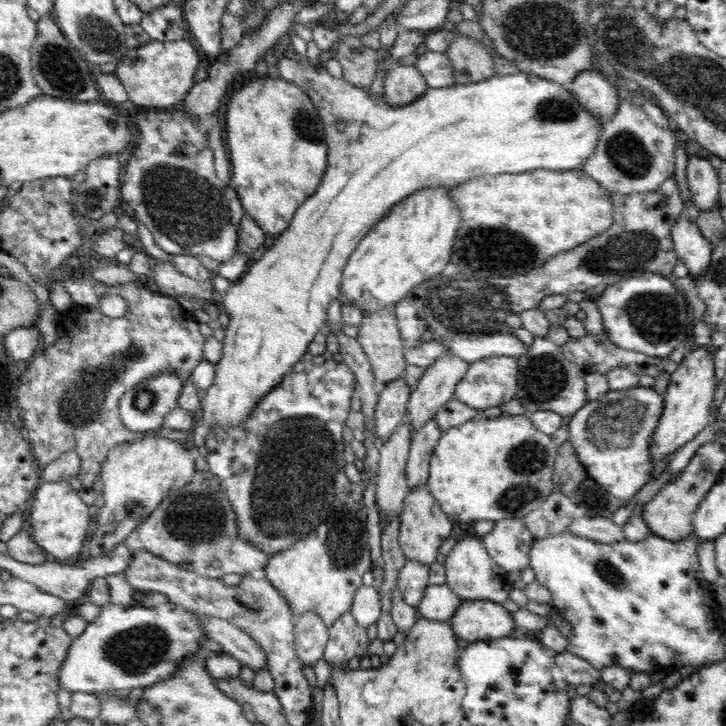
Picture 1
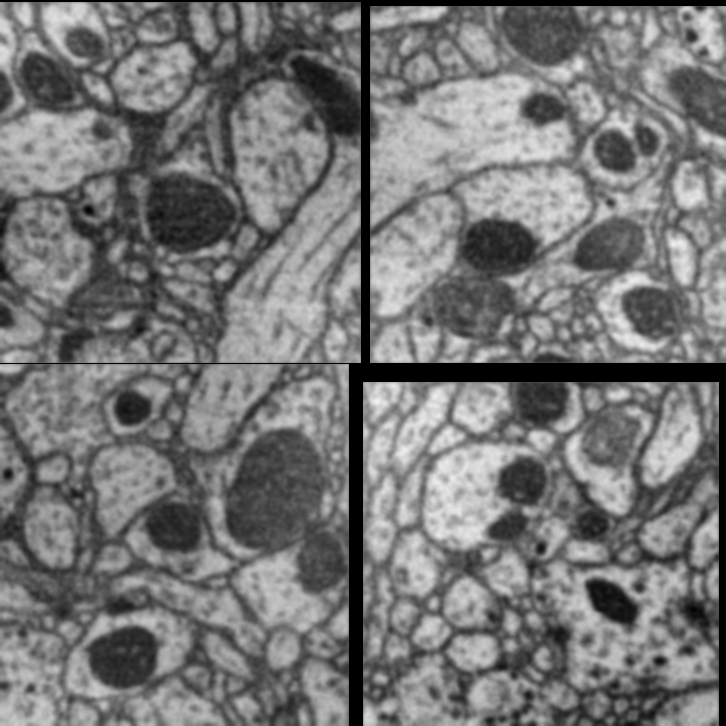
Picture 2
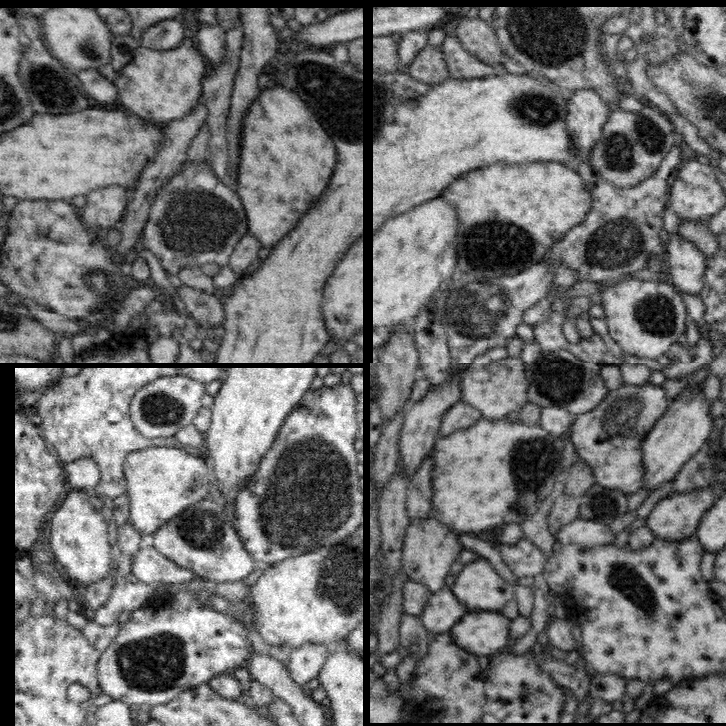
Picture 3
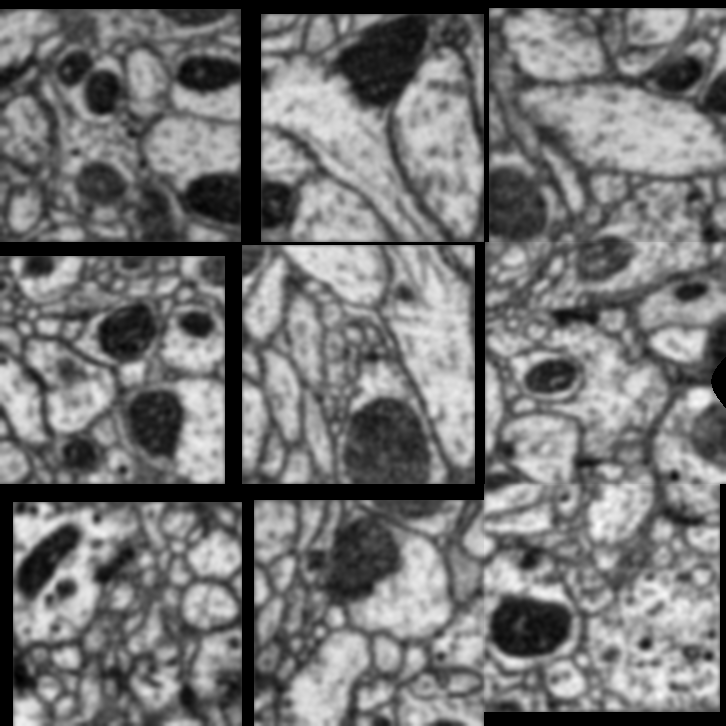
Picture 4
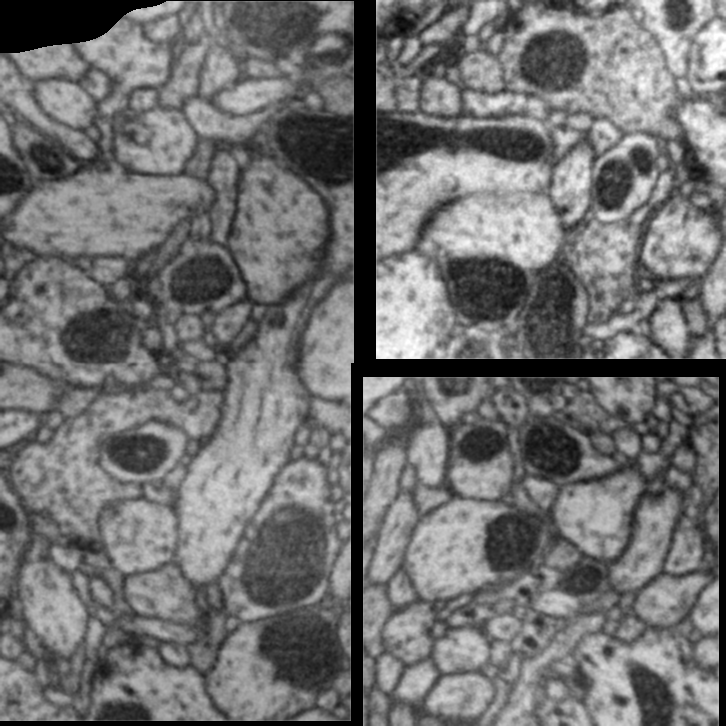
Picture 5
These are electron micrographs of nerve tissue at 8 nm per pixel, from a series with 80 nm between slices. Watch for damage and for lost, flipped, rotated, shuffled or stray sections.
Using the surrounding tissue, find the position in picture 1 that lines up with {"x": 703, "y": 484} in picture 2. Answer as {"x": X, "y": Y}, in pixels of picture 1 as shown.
{"x": 701, "y": 467}

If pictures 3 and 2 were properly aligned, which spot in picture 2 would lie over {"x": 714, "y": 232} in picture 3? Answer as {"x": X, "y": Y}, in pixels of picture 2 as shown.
{"x": 710, "y": 230}

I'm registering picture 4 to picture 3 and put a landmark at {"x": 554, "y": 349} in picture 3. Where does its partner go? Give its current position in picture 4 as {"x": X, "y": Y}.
{"x": 139, "y": 295}

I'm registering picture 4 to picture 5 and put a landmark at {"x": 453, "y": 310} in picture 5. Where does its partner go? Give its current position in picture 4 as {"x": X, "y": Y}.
{"x": 291, "y": 226}

